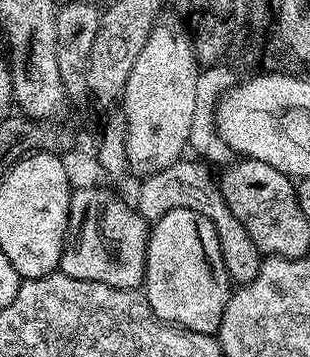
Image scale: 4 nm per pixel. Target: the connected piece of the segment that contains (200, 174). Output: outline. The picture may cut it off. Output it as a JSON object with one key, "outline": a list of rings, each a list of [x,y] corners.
{"outline":[[[177,161],[158,173],[147,176],[136,195],[134,206],[143,219],[155,221],[161,219],[170,209],[190,209],[202,213],[214,225],[218,233],[218,241],[222,249],[222,261],[226,265],[226,273],[233,284],[249,283],[258,277],[258,269],[262,262],[262,253],[250,241],[250,233],[242,229],[242,221],[230,213],[226,201],[222,197],[217,180],[207,171],[203,162],[184,163]]]}

